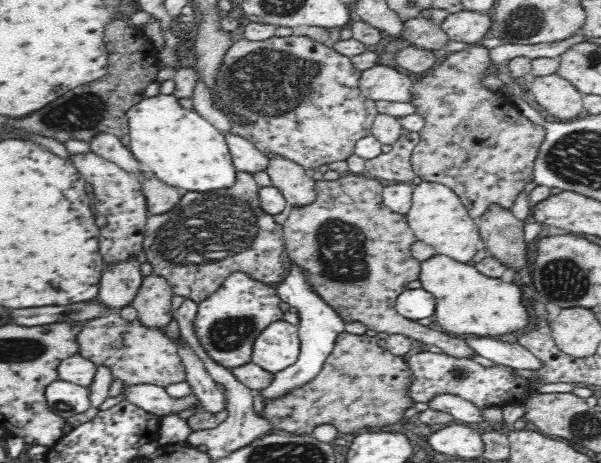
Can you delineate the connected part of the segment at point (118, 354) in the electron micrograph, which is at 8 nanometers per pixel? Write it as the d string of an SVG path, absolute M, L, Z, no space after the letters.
M108 313L102 317L90 319L78 332L77 342L80 355L85 356L97 366L105 365L111 371L114 381L116 379L123 381L123 387L152 384L165 388L172 383L187 381L186 370L182 358L178 355L176 343L164 333L164 330L142 325L138 317L133 321L126 321L119 313Z

